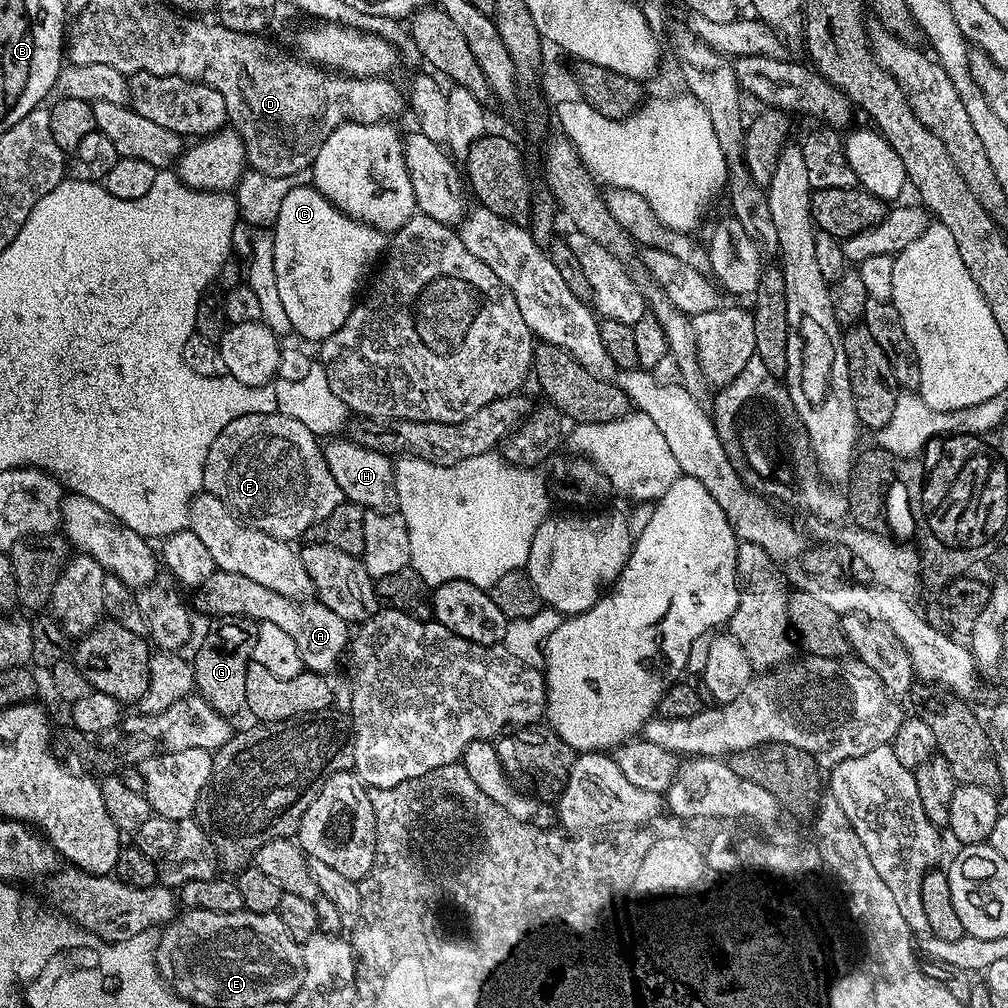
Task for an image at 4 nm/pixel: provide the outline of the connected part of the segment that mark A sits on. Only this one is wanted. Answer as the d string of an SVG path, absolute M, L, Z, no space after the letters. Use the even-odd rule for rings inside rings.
M219 570L205 584L200 585L198 595L200 595L201 606L212 615L212 618L246 616L248 619L257 622L274 622L274 626L286 630L286 634L290 634L290 638L294 638L294 646L298 646L298 654L302 654L302 662L307 671L332 674L332 671L336 668L336 663L343 656L345 659L346 653L349 651L350 625L342 618L338 618L338 614L334 614L334 610L330 610L315 599L291 600L282 594L278 594L275 590L270 590L267 586L261 586L259 582L253 582L251 578L245 578L243 574L230 574Z

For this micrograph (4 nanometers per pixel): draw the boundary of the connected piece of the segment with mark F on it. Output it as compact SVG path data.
M278 411L239 416L220 431L206 454L203 491L214 494L214 498L231 508L241 521L289 542L299 541L310 526L322 522L322 518L345 503L338 482L334 482L334 474L330 474L321 441L301 422L284 417Z

